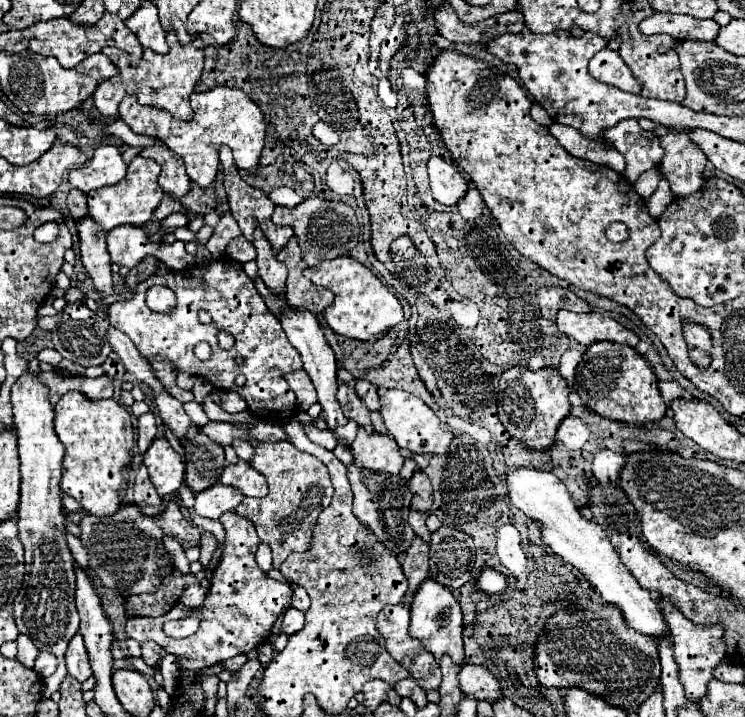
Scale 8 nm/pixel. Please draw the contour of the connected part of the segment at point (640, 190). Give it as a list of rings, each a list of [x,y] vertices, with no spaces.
[[[650,169],[648,173],[642,173],[640,181],[636,181],[634,185],[636,193],[644,199],[648,199],[656,191],[656,187],[658,187],[658,169]]]

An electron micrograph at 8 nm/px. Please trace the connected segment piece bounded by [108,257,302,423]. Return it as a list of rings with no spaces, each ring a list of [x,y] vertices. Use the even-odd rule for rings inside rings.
[[[224,257],[216,259],[208,267],[198,265],[186,271],[170,271],[164,277],[152,275],[138,285],[134,299],[112,303],[108,317],[110,325],[126,333],[146,359],[168,359],[178,371],[204,375],[218,389],[238,391],[248,403],[248,409],[258,417],[284,423],[296,413],[296,395],[288,387],[284,375],[302,369],[300,353],[288,345],[288,337],[284,337],[280,321],[268,311],[254,281],[244,273],[240,263]],[[152,285],[164,285],[176,293],[178,303],[170,315],[148,309],[144,295]],[[198,309],[208,309],[212,317],[210,325],[202,325],[198,321]],[[216,329],[226,329],[234,335],[236,343],[232,349],[226,351],[218,347]],[[200,341],[206,341],[212,347],[212,357],[208,361],[200,361],[194,355],[194,347]],[[236,355],[244,357],[240,367],[234,365]]]

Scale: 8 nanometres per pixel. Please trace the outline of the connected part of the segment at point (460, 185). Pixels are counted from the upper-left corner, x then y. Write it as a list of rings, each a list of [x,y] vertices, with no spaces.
[[[432,155],[428,161],[430,191],[438,203],[456,205],[458,199],[468,191],[468,183],[456,165],[446,163],[442,157]]]

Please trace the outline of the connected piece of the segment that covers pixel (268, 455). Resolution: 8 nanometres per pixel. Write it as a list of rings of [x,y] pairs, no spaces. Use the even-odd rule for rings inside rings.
[[[290,441],[260,443],[250,465],[266,477],[268,495],[264,499],[244,497],[236,507],[236,513],[248,517],[254,523],[260,541],[272,549],[272,567],[280,569],[290,553],[306,551],[310,547],[312,527],[318,519],[318,513],[328,507],[332,499],[328,469],[316,457],[298,451]]]

